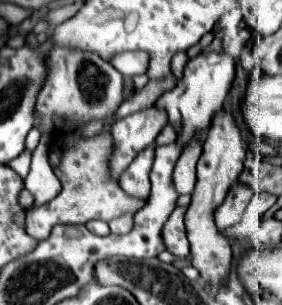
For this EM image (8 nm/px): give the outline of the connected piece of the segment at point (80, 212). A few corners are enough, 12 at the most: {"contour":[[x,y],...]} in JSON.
{"contour":[[108,128],[66,148],[60,194],[26,214],[46,240],[56,224],[136,212],[104,168]]}

